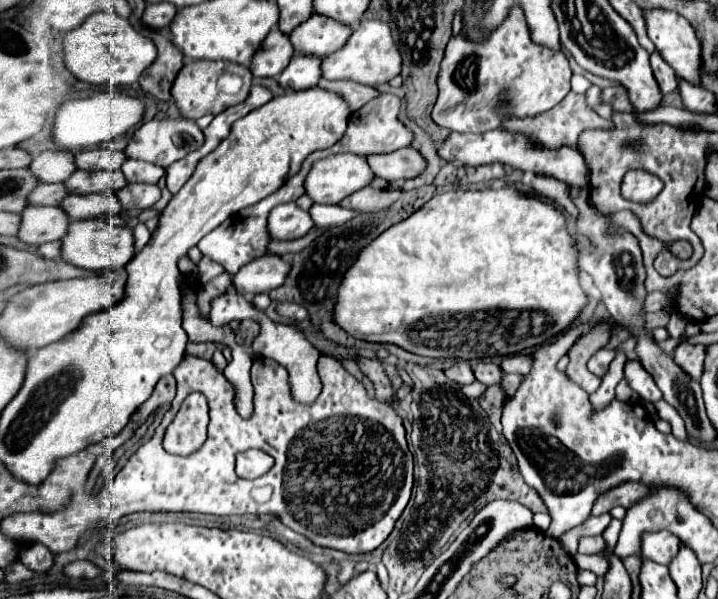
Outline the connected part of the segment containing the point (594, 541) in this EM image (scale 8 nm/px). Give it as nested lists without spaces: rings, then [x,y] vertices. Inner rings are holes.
[[[580,537],[580,541],[578,541],[578,551],[580,553],[600,551],[600,547],[604,547],[604,539],[602,537]]]

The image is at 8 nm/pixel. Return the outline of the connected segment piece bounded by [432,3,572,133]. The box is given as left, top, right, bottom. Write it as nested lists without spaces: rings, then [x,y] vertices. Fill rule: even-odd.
[[[518,3],[512,7],[508,19],[492,33],[488,41],[472,43],[466,41],[462,35],[454,37],[444,53],[444,59],[440,63],[438,73],[438,101],[432,111],[434,123],[458,131],[458,133],[484,133],[500,127],[500,119],[506,115],[516,117],[534,117],[538,113],[544,113],[552,109],[556,103],[560,103],[566,93],[570,91],[570,65],[562,51],[548,51],[546,47],[536,47],[528,35],[528,29],[524,27],[524,13],[520,11]],[[506,101],[506,107],[500,109],[498,103]]]

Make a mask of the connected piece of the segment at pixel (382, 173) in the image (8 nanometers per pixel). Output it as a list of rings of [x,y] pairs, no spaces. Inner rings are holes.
[[[414,147],[396,149],[388,155],[370,155],[368,161],[372,163],[372,171],[376,171],[376,177],[382,177],[390,183],[398,179],[414,179],[428,165],[424,155]]]

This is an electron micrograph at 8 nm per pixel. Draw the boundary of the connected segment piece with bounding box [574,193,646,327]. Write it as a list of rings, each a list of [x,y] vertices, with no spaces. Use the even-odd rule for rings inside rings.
[[[584,193],[574,203],[580,209],[580,219],[576,223],[576,229],[578,229],[578,233],[582,233],[590,239],[590,247],[580,251],[580,255],[578,255],[578,267],[586,269],[592,275],[594,285],[602,293],[602,303],[610,311],[610,315],[622,327],[626,327],[626,325],[638,327],[644,319],[642,303],[646,297],[646,291],[644,291],[646,271],[644,271],[644,263],[642,263],[642,251],[640,251],[636,239],[630,233],[620,231],[618,227],[616,227],[616,231],[608,231],[608,223],[604,223],[604,219],[608,219],[608,215],[600,215],[600,211],[596,211],[596,207],[592,207],[592,201]]]

